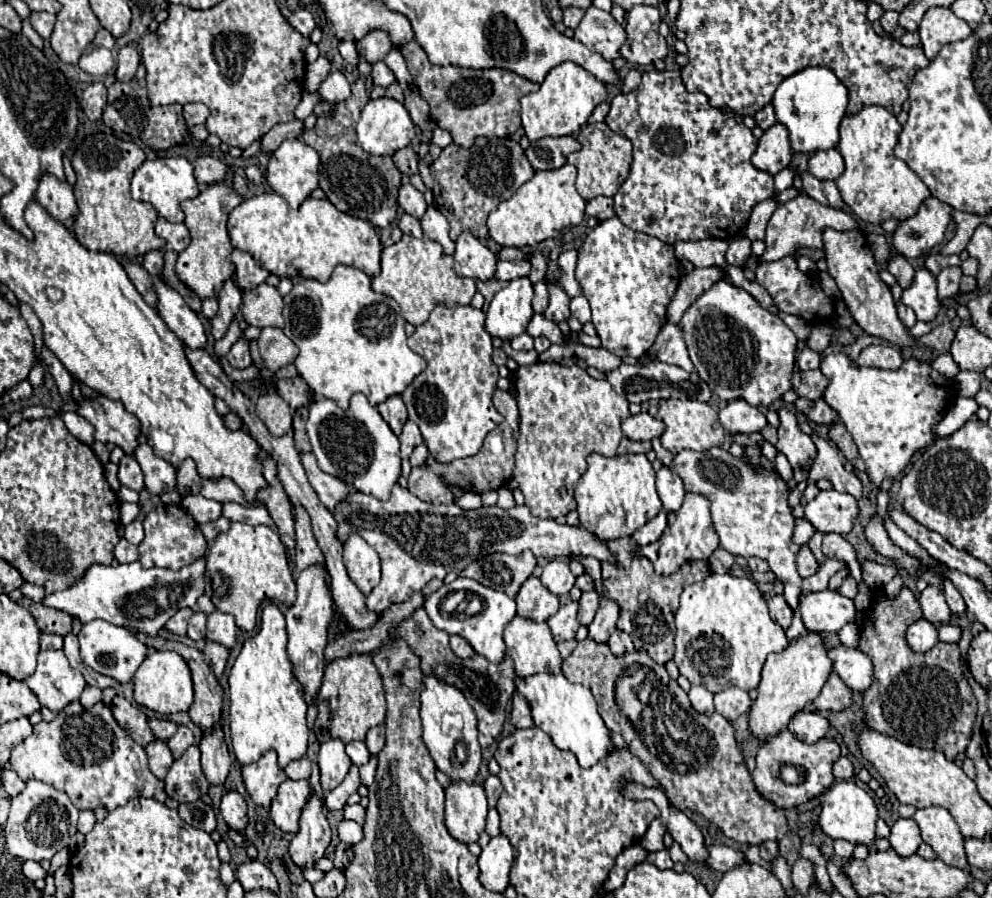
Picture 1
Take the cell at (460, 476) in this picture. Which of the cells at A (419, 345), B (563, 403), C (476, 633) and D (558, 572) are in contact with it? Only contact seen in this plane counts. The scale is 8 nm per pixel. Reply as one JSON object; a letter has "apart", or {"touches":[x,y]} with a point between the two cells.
{"A":{"touches":[483,440]},"B":{"touches":[518,434]},"C":"apart","D":"apart"}

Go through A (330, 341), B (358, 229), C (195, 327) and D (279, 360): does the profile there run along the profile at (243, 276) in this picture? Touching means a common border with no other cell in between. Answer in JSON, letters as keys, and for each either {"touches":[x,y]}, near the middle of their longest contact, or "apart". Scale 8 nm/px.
{"A":"apart","B":{"touches":[253,259]},"C":"apart","D":"apart"}

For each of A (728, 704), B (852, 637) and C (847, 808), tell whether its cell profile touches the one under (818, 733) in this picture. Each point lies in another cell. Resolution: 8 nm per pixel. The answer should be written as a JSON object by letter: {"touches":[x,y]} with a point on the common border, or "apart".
{"A":"apart","B":"apart","C":"apart"}

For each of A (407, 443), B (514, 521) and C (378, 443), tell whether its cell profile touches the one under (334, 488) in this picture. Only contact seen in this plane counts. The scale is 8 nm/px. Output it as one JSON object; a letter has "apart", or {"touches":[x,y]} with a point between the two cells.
{"A":"apart","B":{"touches":[340,501]},"C":{"touches":[326,472]}}

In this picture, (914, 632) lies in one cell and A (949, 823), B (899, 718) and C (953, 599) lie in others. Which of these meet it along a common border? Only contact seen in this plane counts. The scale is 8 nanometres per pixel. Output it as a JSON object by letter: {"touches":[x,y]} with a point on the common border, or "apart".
{"A":"apart","B":{"touches":[910,646]},"C":"apart"}

